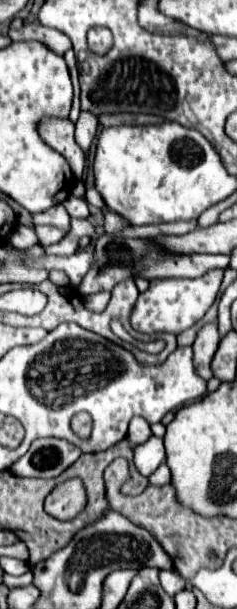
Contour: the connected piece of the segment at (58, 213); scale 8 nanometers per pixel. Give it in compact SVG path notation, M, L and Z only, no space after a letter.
M63 205L51 207L47 213L33 215L33 223L35 225L53 225L53 227L65 231L65 233L69 233L69 229L71 229L71 217L69 217L69 213L65 211Z

